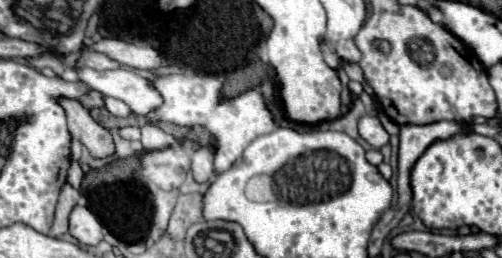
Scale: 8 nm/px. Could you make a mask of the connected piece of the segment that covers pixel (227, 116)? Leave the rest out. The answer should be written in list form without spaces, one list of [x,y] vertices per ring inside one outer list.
[[[186,74],[186,76],[162,76],[154,82],[154,86],[162,92],[164,104],[160,110],[152,112],[150,120],[166,120],[180,126],[192,126],[192,124],[204,124],[214,136],[216,136],[216,158],[214,168],[216,174],[224,172],[234,164],[238,156],[246,150],[250,142],[254,142],[258,136],[264,136],[274,130],[274,120],[270,112],[264,106],[262,92],[258,88],[248,90],[246,94],[222,100],[220,98],[220,78],[218,76],[200,76],[200,74]]]

